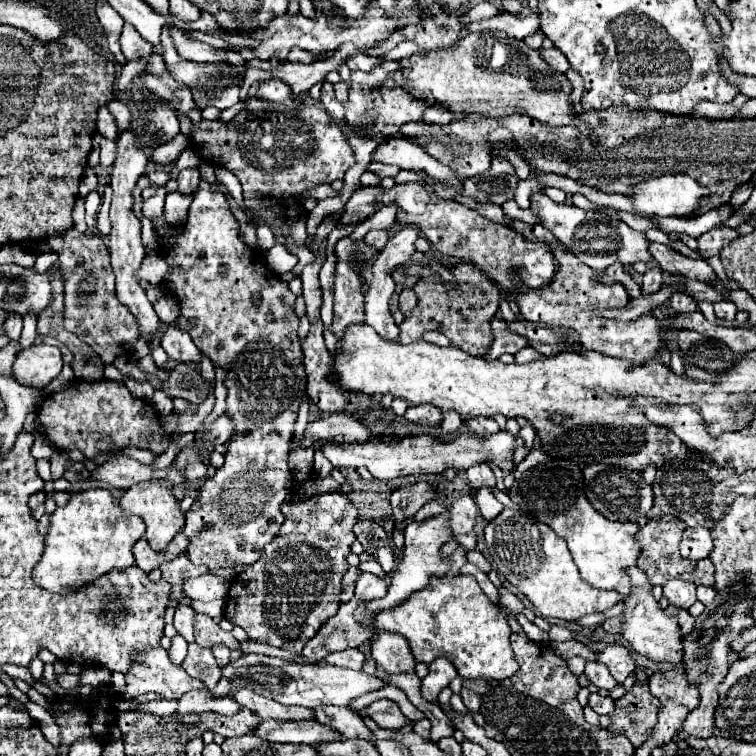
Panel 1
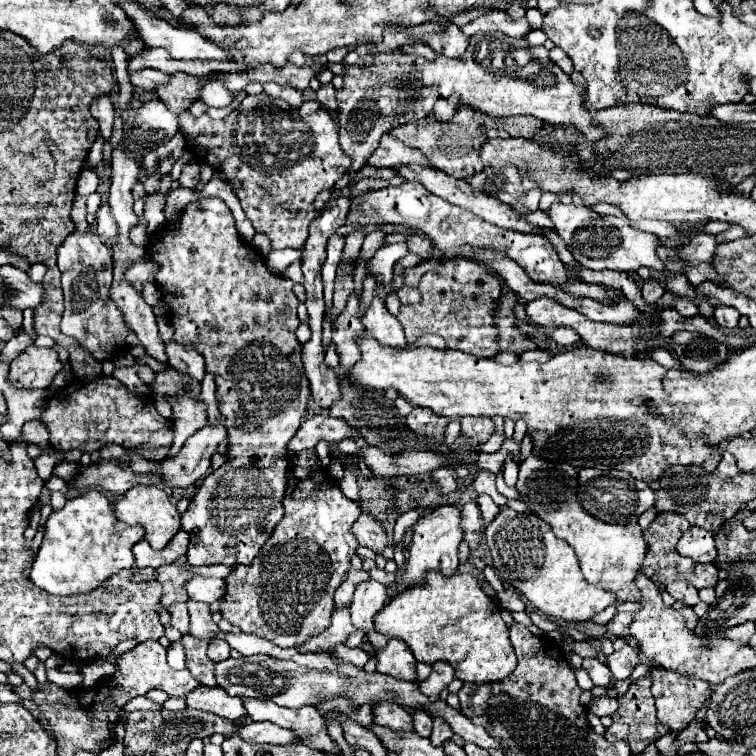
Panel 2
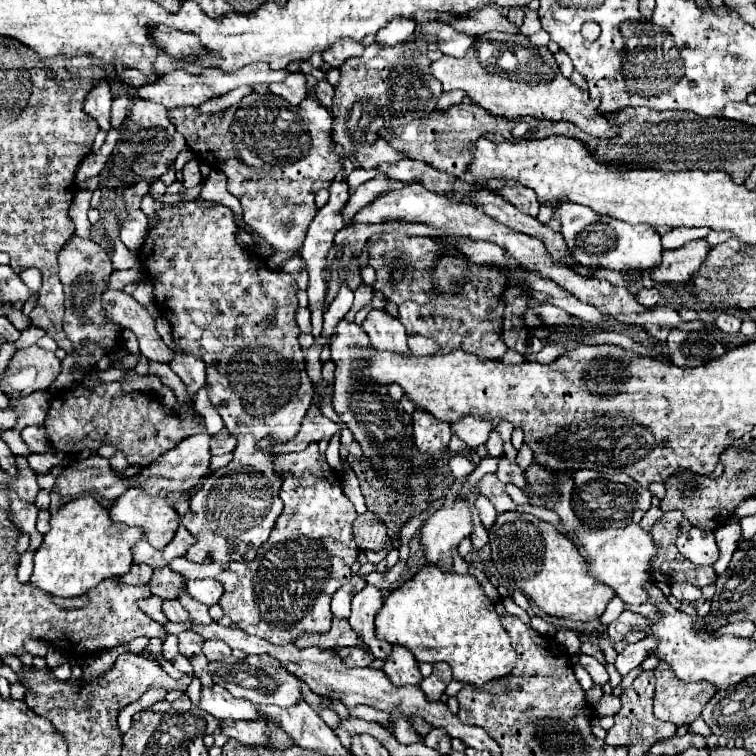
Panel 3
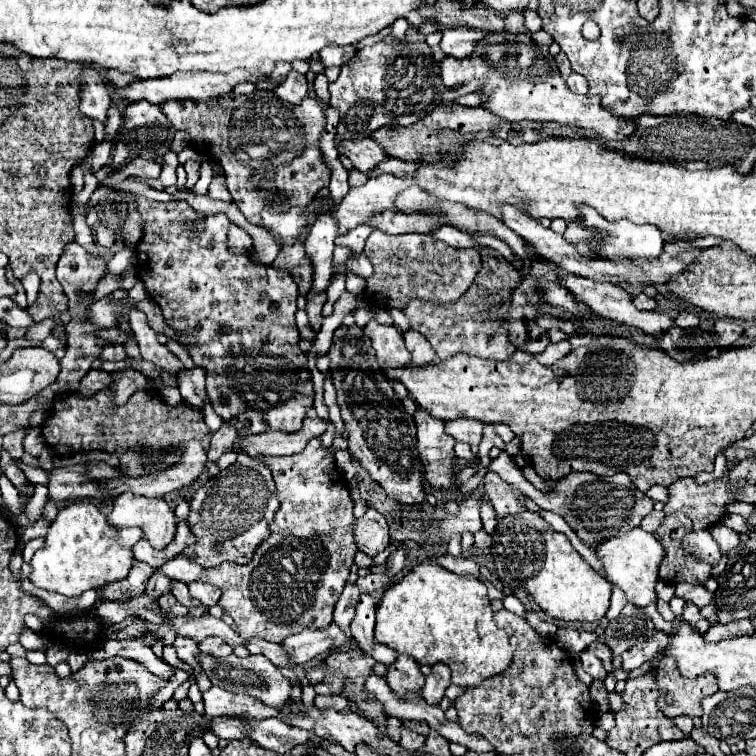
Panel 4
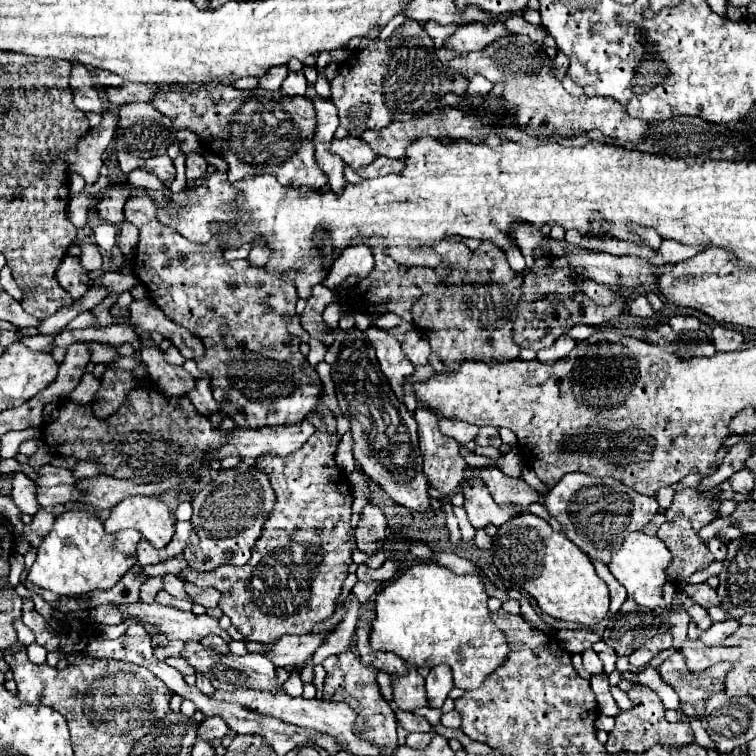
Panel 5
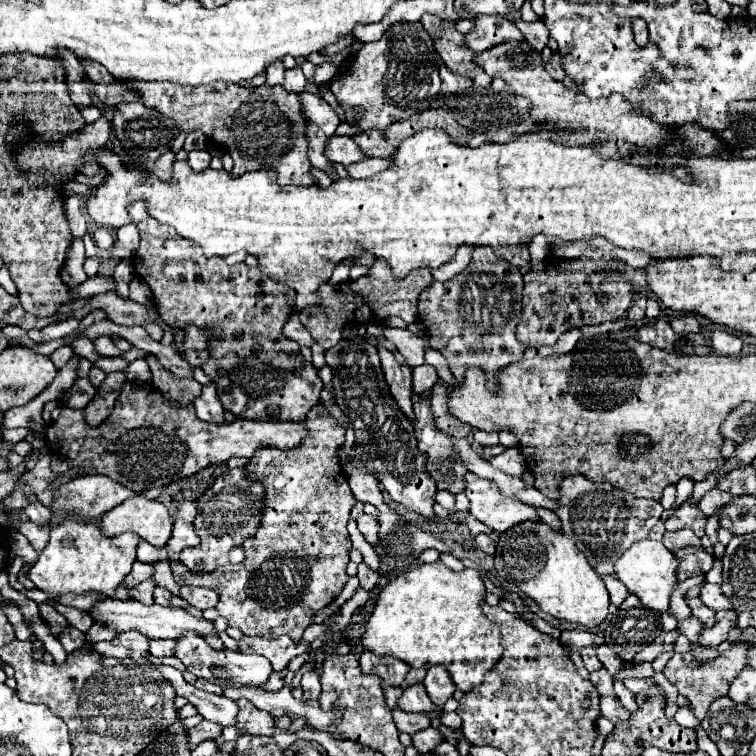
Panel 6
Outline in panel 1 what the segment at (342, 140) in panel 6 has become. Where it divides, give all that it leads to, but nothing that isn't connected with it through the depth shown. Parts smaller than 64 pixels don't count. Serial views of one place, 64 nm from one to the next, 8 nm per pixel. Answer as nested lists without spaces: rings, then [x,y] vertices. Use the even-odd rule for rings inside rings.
[[[400,136],[386,138],[374,150],[372,160],[374,162],[382,162],[382,164],[396,164],[402,170],[424,170],[434,180],[440,180],[440,182],[446,182],[446,184],[454,184],[456,188],[464,186],[464,180],[458,178],[456,172],[452,172],[448,166],[444,166],[438,160],[434,160],[418,144],[412,144],[410,140],[400,138]]]

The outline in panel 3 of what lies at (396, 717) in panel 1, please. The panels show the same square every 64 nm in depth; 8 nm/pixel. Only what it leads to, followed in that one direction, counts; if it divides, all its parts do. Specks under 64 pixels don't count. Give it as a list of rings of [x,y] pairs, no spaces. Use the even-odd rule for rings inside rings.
[[[396,718],[396,720],[394,720],[394,736],[396,736],[396,740],[398,740],[400,744],[414,744],[416,740],[422,740],[422,738],[414,732],[412,724],[408,722],[408,718]]]

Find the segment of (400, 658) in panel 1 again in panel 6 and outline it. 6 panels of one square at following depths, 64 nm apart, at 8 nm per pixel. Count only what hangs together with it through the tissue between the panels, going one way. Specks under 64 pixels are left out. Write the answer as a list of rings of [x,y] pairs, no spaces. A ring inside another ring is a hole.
[[[412,684],[404,690],[404,694],[398,700],[398,708],[404,712],[434,712],[436,706],[428,698],[426,690],[422,684]]]

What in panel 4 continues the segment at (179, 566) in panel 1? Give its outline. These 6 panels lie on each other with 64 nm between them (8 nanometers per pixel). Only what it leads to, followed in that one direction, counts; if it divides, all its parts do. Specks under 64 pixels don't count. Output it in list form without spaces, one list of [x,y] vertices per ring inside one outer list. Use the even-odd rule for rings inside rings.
[[[154,572],[146,584],[146,596],[150,598],[158,598],[162,594],[170,592],[170,578],[160,574],[160,572]]]

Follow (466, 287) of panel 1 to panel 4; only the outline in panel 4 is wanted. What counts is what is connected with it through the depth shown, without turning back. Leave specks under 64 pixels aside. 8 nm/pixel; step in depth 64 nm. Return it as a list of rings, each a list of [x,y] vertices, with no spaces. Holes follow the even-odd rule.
[[[494,250],[494,264],[482,262],[482,268],[474,280],[474,284],[450,304],[432,304],[422,300],[412,300],[406,308],[406,318],[412,328],[428,338],[432,348],[436,350],[436,358],[448,360],[452,354],[464,352],[478,358],[488,360],[506,360],[516,352],[516,346],[508,340],[508,308],[512,302],[512,290],[520,286],[522,274]]]

